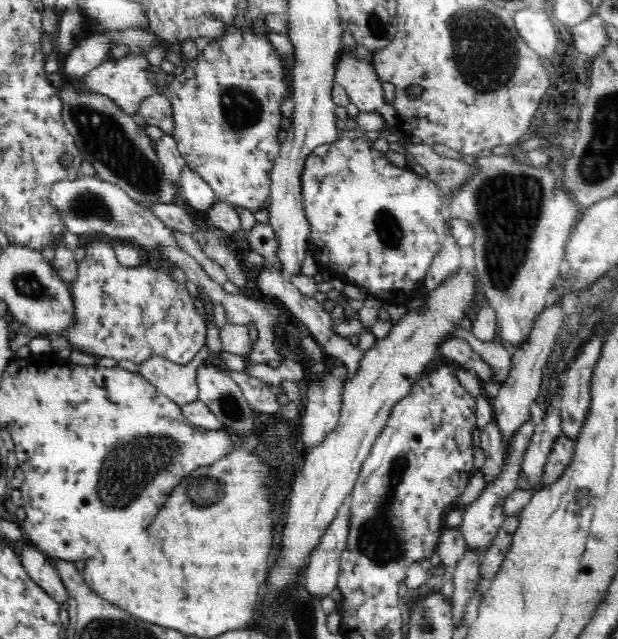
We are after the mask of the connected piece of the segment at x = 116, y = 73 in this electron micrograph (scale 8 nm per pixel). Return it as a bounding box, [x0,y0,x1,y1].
[81,50,168,115]

